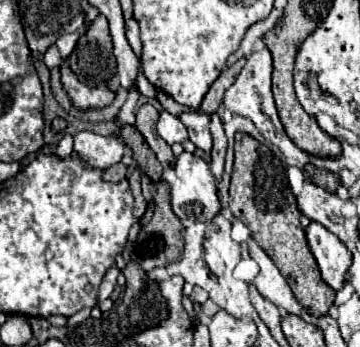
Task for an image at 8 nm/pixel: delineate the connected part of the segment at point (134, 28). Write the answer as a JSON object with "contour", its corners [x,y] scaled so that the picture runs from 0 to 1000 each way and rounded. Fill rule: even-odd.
{"contour":[[[364,46],[347,63],[347,81],[353,81],[353,115],[358,115],[364,138],[375,144],[381,161],[392,161],[392,115],[386,115],[386,69],[381,69],[381,58]]]}

